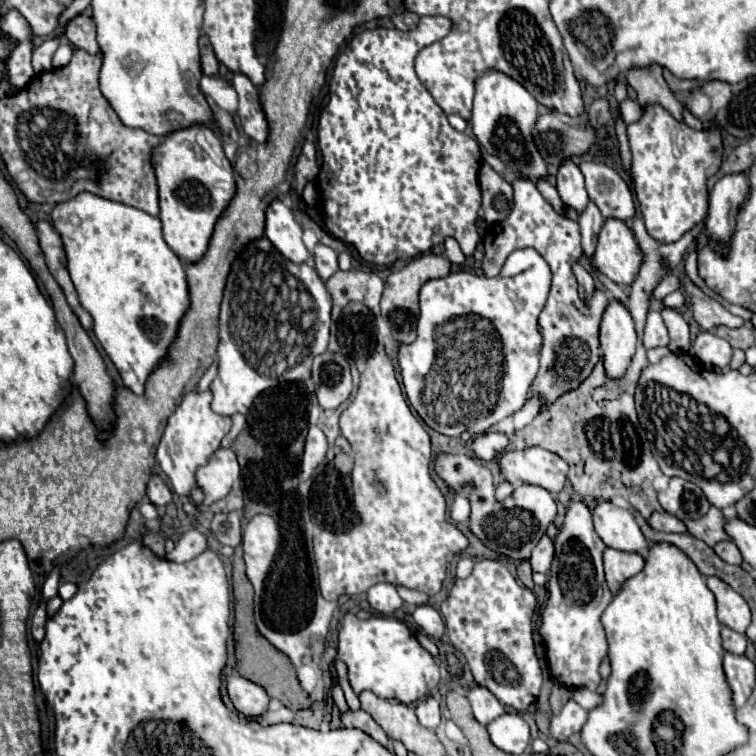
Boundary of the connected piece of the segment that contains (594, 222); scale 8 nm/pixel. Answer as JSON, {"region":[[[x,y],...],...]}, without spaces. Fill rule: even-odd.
{"region":[[[589,202],[587,210],[579,214],[579,226],[581,226],[581,246],[583,246],[583,256],[587,260],[593,258],[595,246],[597,246],[597,236],[603,228],[605,218],[601,216],[599,208],[595,208],[593,202]]]}

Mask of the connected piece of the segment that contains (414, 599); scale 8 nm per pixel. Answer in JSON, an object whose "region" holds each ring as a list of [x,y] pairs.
{"region":[[[397,586],[397,590],[401,592],[401,598],[403,598],[405,602],[409,602],[409,604],[421,606],[421,604],[427,602],[427,596],[425,596],[423,592],[419,592],[419,590],[409,590],[409,588],[405,588],[405,586]]]}

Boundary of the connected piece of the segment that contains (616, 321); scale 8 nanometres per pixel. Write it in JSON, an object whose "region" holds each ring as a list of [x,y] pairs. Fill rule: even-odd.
{"region":[[[611,300],[603,314],[599,340],[605,376],[611,380],[621,380],[635,354],[637,334],[629,310],[617,300]]]}

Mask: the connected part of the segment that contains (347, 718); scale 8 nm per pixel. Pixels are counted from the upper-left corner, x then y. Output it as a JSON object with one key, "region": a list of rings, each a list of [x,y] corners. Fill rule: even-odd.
{"region":[[[347,710],[345,714],[341,714],[341,722],[347,728],[359,728],[359,730],[367,732],[371,738],[375,738],[379,744],[389,746],[387,734],[383,732],[383,728],[365,710]]]}

